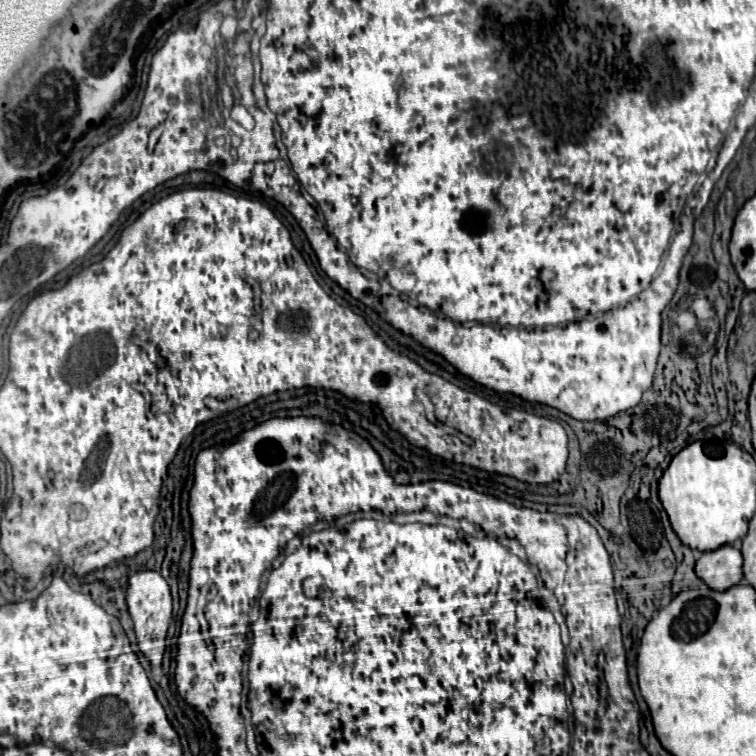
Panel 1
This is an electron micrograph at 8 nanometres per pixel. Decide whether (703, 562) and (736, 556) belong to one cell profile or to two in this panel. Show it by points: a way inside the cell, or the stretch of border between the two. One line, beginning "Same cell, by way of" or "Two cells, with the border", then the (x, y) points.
Same cell, by way of (712, 560)

